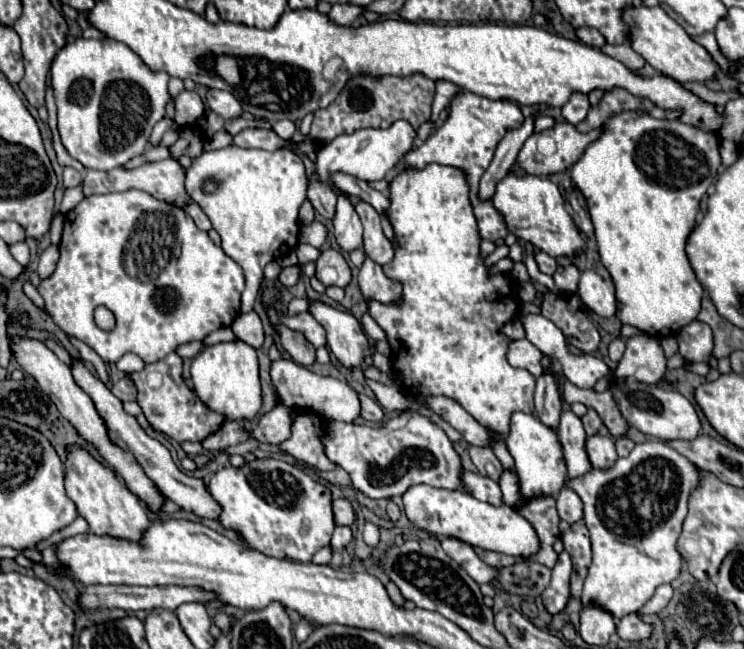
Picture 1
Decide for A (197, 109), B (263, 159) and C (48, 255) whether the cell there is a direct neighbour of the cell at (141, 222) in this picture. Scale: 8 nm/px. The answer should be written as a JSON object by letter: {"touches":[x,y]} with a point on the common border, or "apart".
{"A":"apart","B":{"touches":[243,274]},"C":{"touches":[57,263]}}

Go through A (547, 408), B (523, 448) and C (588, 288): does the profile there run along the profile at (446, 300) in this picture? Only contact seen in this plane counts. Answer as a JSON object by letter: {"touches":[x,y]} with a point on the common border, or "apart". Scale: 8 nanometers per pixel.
{"A":{"touches":[532,397]},"B":{"touches":[510,418]},"C":"apart"}

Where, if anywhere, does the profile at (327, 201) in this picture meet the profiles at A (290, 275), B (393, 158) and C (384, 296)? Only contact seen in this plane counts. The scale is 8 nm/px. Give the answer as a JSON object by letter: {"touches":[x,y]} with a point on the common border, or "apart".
{"A":"apart","B":{"touches":[319,180]},"C":"apart"}

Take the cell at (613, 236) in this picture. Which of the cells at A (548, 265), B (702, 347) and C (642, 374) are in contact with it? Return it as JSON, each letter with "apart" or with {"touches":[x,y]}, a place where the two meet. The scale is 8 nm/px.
{"A":"apart","B":{"touches":[685,325]},"C":{"touches":[651,335]}}

